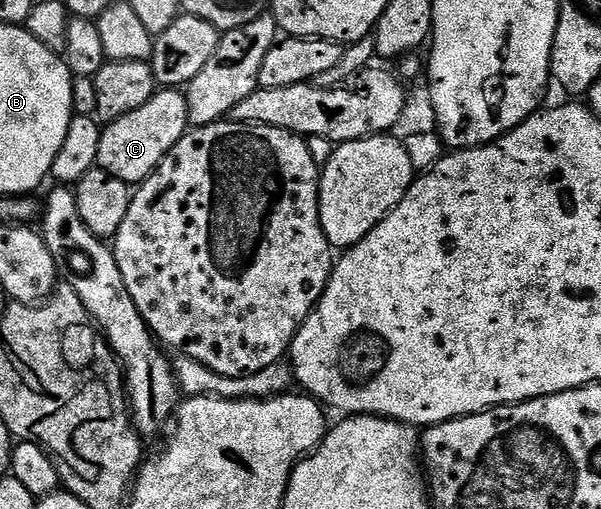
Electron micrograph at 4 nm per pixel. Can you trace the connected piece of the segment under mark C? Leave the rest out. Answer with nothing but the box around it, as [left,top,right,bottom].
[97,88,190,184]

